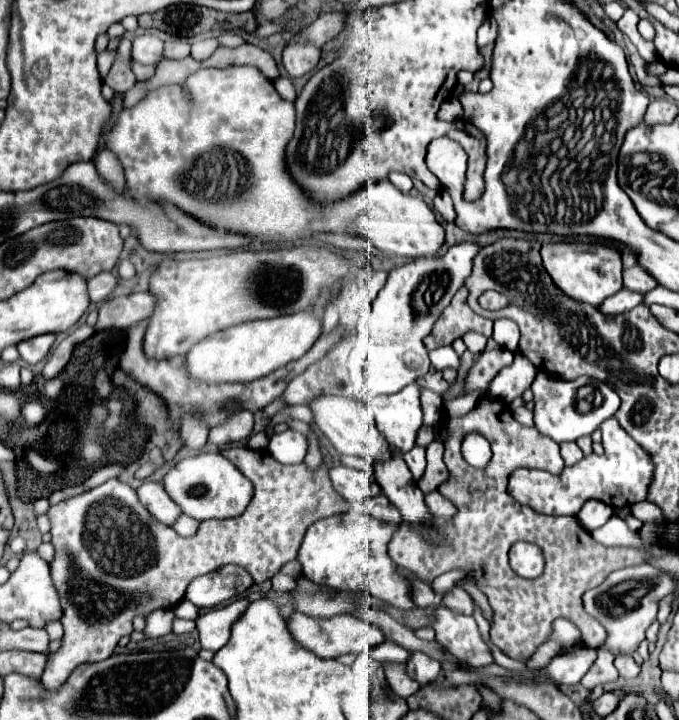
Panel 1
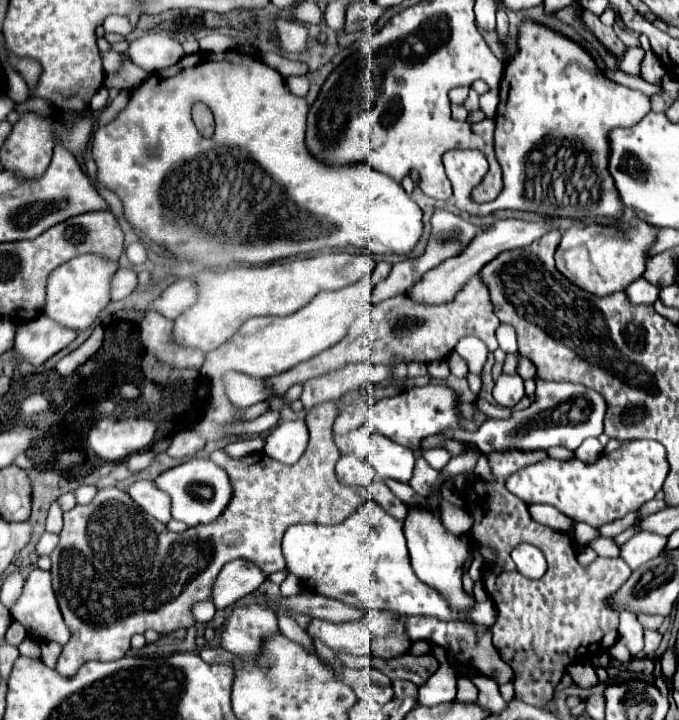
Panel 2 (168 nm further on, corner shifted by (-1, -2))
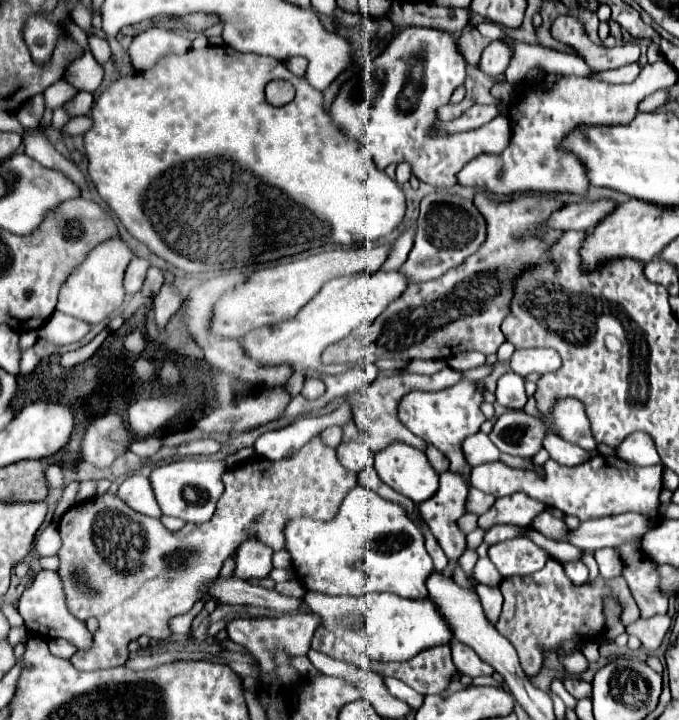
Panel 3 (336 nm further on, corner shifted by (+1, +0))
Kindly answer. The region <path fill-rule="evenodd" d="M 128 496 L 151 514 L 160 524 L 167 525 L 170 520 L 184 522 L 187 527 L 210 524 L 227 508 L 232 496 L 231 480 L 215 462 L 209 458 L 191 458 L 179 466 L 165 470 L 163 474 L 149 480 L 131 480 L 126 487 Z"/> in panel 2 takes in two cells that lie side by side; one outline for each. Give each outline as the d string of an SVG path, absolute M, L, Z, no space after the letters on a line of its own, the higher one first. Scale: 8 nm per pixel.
M191 458L179 466L153 476L156 486L171 499L172 519L184 522L187 527L210 524L227 508L232 496L231 480L215 462L209 458Z
M153 478L137 482L131 480L126 492L144 512L151 514L160 524L167 525L172 520L170 496L154 484Z

